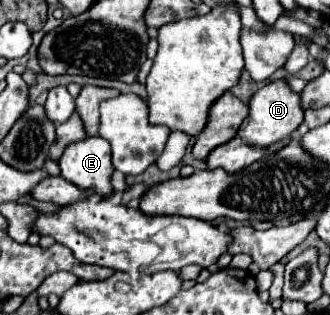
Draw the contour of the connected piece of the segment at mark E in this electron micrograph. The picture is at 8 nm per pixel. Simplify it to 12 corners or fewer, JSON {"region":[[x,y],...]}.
{"region":[[88,136],[60,158],[66,180],[110,196],[110,142]]}

